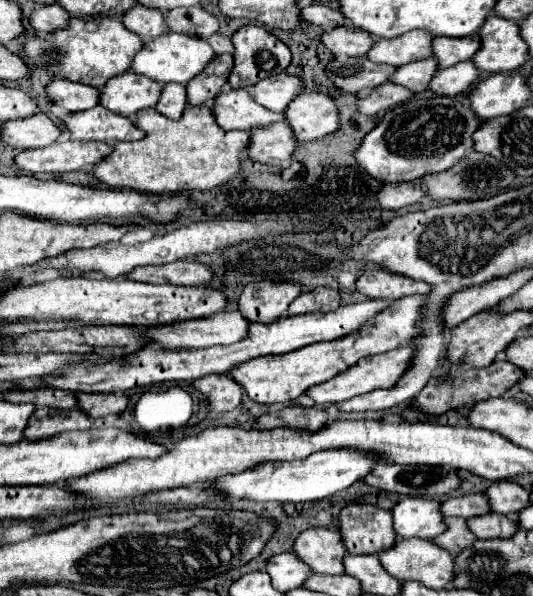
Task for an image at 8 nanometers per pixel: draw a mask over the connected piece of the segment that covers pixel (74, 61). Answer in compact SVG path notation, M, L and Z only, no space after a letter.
M96 16L96 18L70 18L66 28L54 32L36 32L24 42L22 54L28 66L36 66L54 74L54 78L68 78L70 82L88 84L102 88L112 76L124 74L136 52L142 48L142 38L122 24L118 16Z

